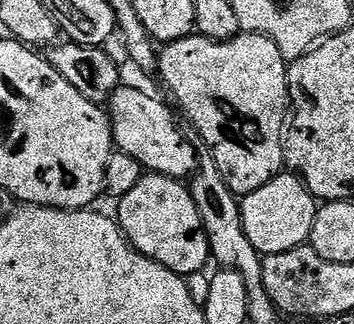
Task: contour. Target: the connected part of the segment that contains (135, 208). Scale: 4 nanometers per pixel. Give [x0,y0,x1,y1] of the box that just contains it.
[118,173,212,276]

